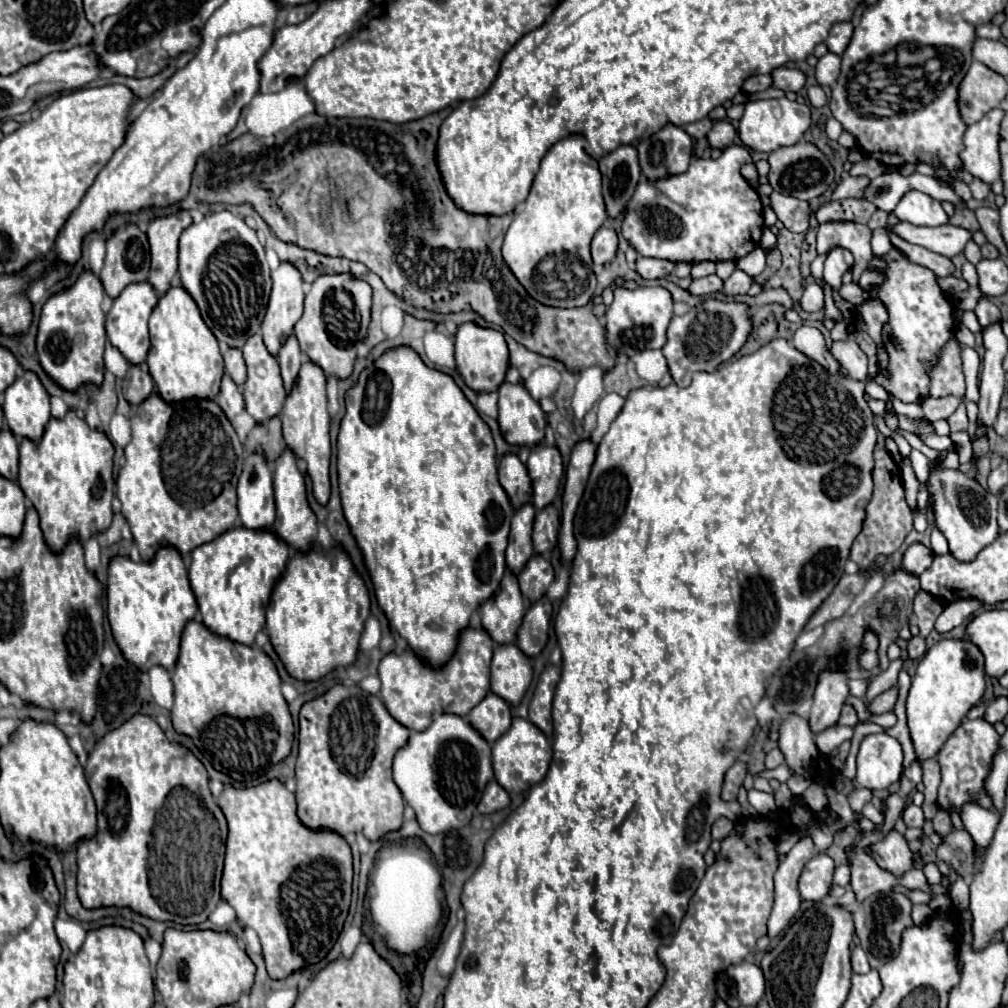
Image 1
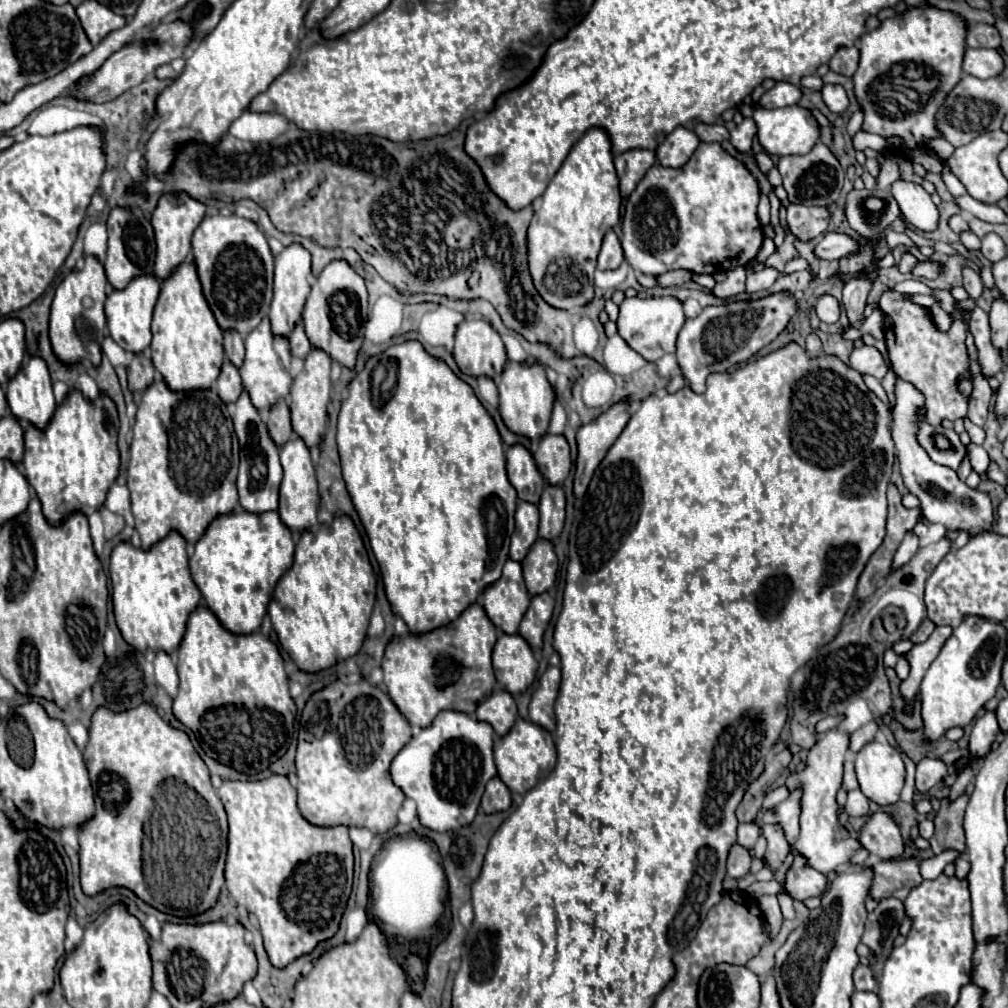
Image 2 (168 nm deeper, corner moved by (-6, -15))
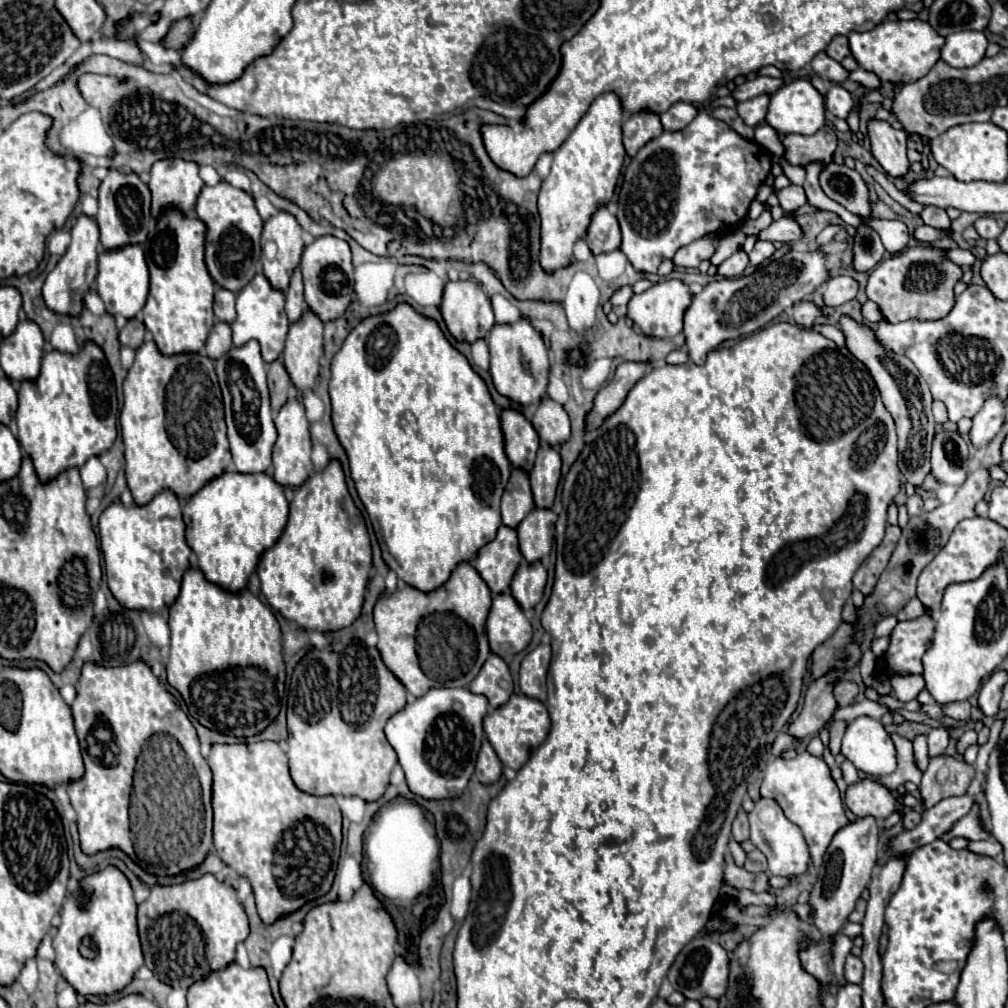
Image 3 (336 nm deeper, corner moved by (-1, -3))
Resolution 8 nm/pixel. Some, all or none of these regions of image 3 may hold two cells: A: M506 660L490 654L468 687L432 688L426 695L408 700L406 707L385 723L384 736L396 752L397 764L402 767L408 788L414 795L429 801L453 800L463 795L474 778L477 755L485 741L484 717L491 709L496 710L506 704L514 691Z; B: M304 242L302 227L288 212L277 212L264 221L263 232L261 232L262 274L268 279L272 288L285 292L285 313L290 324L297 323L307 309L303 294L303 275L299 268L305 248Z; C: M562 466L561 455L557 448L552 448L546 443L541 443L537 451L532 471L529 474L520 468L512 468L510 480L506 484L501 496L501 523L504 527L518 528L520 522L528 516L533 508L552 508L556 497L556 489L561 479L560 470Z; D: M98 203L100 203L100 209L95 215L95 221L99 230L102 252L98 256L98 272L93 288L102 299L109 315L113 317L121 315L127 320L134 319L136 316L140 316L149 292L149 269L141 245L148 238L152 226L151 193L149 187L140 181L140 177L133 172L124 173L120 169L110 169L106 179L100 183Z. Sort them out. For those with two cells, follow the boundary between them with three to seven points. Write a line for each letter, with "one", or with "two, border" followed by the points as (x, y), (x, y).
A: two, border (466, 687), (474, 693), (481, 694), (487, 700), (490, 709)
B: two, border (298, 268), (292, 272), (288, 279), (285, 291)
C: two, border (529, 474), (528, 481), (535, 507)
D: two, border (140, 246), (138, 244), (127, 244), (116, 250), (102, 251)

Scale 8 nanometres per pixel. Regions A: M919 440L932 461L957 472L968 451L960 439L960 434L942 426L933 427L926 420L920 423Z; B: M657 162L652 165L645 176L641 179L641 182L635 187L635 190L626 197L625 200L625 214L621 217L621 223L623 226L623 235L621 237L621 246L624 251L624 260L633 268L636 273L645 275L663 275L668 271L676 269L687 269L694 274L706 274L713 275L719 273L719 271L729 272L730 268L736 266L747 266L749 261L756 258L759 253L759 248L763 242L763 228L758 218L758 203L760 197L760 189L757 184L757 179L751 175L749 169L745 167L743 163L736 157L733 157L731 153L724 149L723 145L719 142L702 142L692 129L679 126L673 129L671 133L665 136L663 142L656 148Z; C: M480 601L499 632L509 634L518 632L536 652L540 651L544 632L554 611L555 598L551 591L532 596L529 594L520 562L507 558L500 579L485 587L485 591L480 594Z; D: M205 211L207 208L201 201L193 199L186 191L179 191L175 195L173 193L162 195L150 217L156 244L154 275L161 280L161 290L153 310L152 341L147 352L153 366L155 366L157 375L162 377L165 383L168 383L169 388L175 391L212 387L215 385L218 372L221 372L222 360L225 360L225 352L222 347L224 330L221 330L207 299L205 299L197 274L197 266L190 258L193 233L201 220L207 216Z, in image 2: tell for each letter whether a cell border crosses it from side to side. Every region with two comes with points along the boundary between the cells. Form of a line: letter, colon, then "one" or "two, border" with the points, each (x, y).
A: one
B: two, border (702, 142), (681, 166), (666, 166), (657, 162)
C: two, border (532, 596), (517, 625), (518, 631)
D: two, border (189, 258), (183, 260), (161, 280)

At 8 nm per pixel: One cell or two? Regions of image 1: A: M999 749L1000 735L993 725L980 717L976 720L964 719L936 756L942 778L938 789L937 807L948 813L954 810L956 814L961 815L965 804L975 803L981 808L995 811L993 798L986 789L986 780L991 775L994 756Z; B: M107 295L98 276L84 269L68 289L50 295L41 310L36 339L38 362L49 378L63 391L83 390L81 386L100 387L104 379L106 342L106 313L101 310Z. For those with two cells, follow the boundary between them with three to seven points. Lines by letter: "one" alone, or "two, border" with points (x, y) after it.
A: one
B: one

